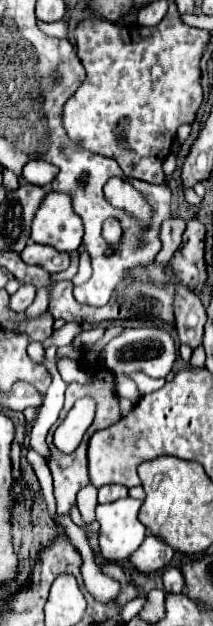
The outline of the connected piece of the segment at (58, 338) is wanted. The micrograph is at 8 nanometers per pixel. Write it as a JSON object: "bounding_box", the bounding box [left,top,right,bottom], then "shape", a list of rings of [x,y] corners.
{"bounding_box":[43,323,81,349],"shape":[[[65,323],[61,329],[55,329],[53,335],[43,343],[44,349],[55,345],[55,347],[61,347],[61,345],[69,345],[73,341],[73,337],[81,331],[81,325],[77,323]]]}

